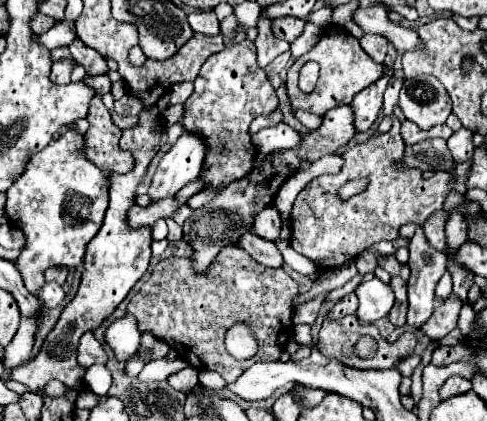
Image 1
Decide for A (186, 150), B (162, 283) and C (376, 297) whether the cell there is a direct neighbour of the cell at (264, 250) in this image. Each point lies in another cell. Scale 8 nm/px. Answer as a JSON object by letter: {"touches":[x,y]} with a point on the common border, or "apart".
{"A":"apart","B":{"touches":[256,260]},"C":"apart"}

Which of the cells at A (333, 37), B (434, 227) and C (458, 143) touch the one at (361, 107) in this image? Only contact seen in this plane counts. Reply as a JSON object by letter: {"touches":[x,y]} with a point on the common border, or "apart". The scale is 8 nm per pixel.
{"A":{"touches":[366,87]},"B":"apart","C":"apart"}

